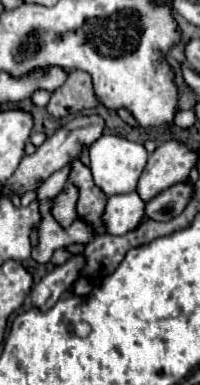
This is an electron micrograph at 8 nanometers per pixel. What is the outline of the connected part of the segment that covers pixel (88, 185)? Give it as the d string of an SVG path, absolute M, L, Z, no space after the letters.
M74 159L68 179L74 179L74 183L78 183L80 187L80 199L78 199L80 219L90 223L96 233L104 233L100 217L102 217L102 207L106 205L106 195L102 195L102 191L96 187L90 169L84 167L80 159Z

